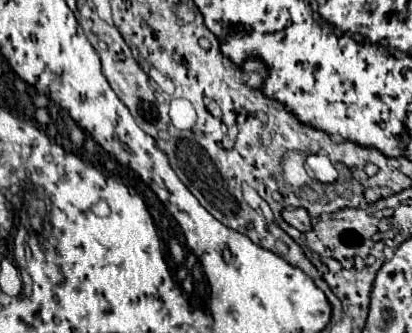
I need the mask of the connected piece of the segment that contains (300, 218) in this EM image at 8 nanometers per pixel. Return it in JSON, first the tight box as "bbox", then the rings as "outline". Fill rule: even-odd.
{"bbox":[282,208,312,232],"outline":[[[292,208],[292,210],[284,210],[284,212],[282,212],[282,216],[284,216],[284,220],[286,220],[290,226],[298,228],[300,232],[308,232],[308,230],[312,228],[312,218],[310,218],[310,214],[308,214],[308,210],[306,210],[306,208]]]}

